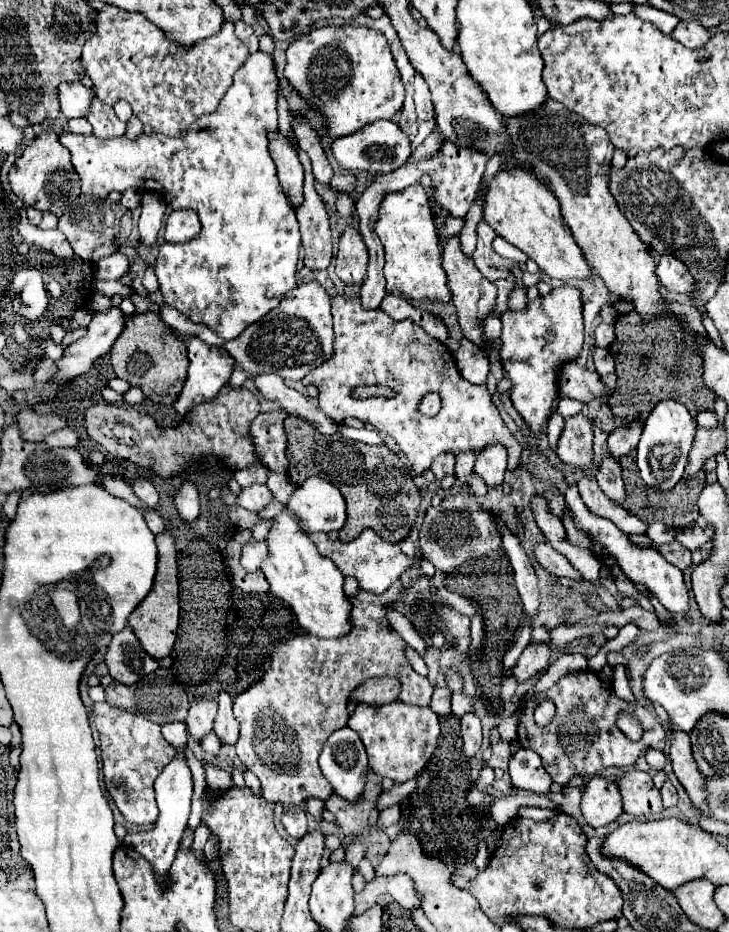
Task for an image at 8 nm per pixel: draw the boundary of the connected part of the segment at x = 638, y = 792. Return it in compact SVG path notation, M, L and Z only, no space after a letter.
M632 770L618 780L618 786L624 798L624 810L628 814L650 816L664 810L660 790L654 786L650 774Z

